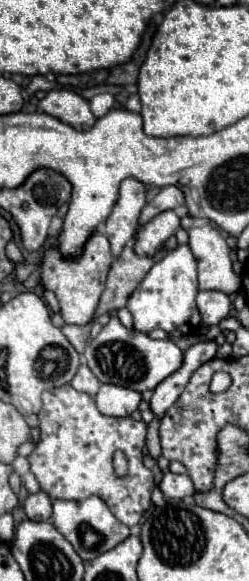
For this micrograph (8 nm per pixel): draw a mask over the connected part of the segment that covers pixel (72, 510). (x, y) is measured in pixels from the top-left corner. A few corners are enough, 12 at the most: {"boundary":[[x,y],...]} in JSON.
{"boundary":[[98,496],[54,500],[50,522],[82,560],[130,536]]}

